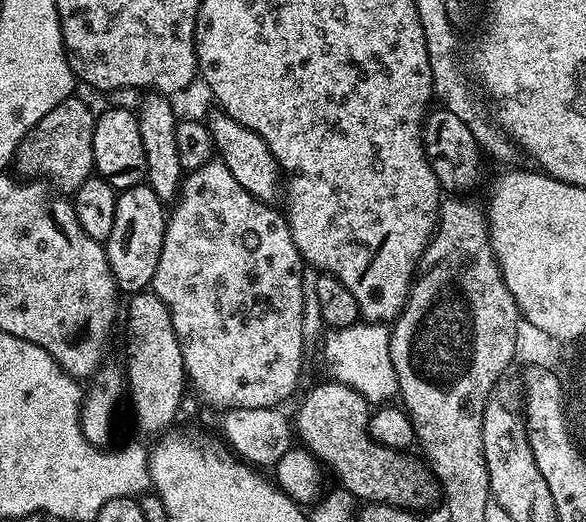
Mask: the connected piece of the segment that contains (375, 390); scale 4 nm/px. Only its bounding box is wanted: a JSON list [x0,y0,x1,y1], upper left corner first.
[322,321,399,405]

